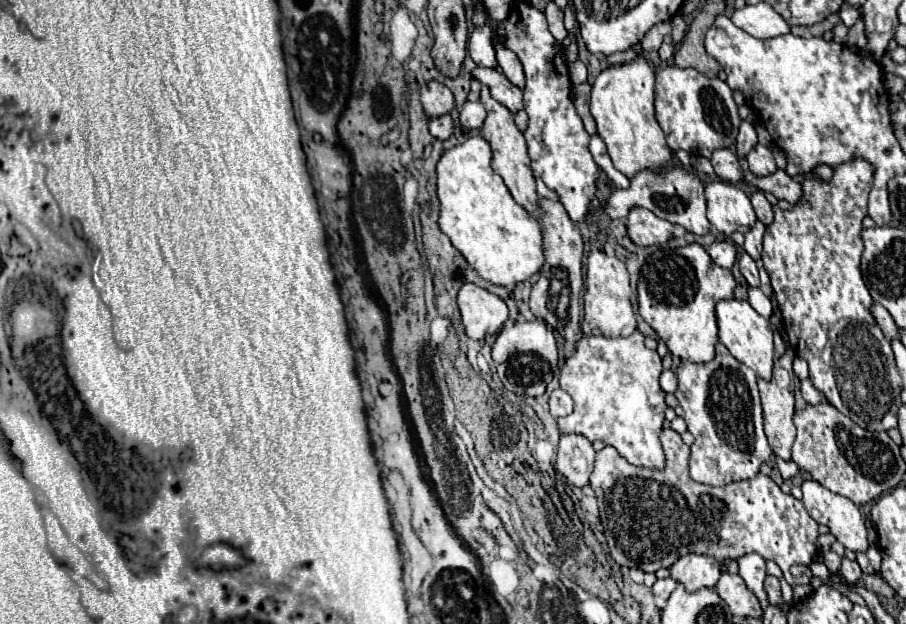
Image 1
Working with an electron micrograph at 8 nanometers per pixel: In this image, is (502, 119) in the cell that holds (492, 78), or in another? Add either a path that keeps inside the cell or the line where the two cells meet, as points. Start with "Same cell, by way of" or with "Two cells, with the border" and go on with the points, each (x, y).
Two cells, with the border (482, 85), (487, 85), (492, 97), (497, 102), (503, 104), (503, 106), (506, 106), (514, 115)

